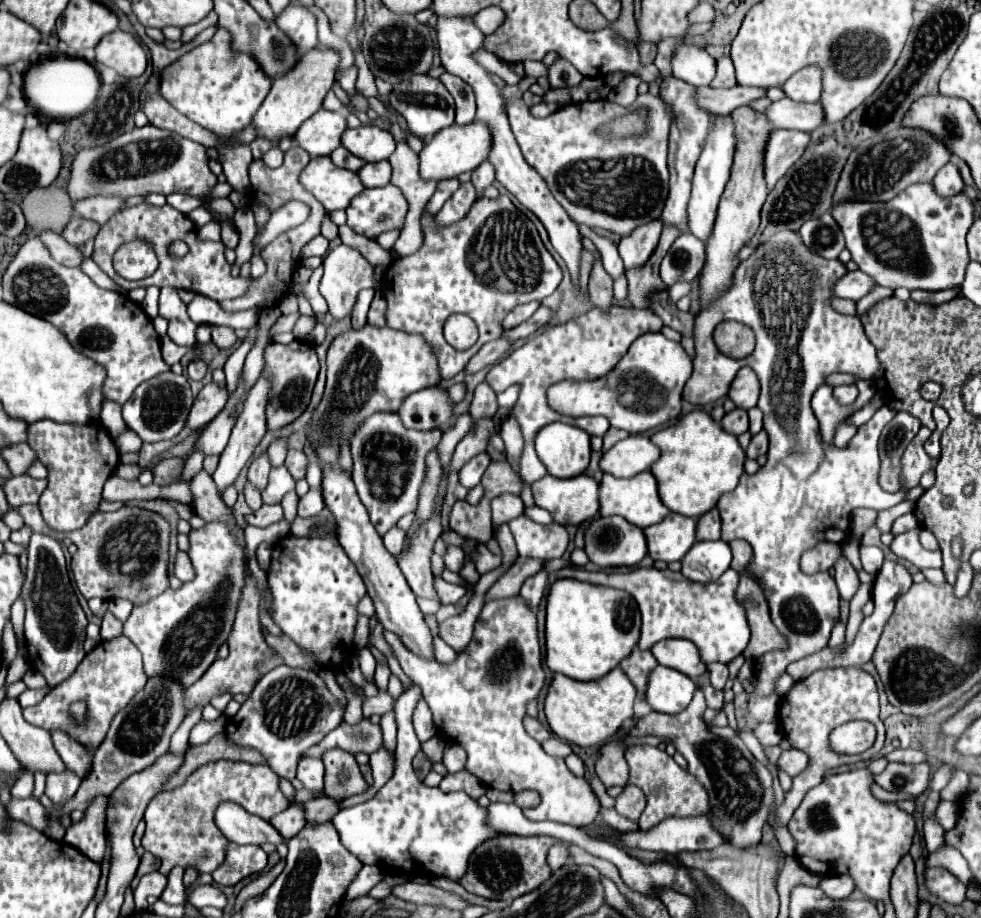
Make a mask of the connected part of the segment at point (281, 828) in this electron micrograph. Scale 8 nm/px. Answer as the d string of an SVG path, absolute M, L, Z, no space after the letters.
M288 806L284 812L270 818L270 824L284 836L284 840L294 838L306 824L304 824L304 812L300 812L300 806Z

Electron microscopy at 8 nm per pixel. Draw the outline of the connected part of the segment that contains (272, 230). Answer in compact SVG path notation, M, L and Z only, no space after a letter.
M300 202L286 204L284 208L278 208L272 213L270 220L264 224L260 234L256 234L256 248L262 248L264 244L270 244L280 232L286 232L288 228L302 224L308 218L308 206Z

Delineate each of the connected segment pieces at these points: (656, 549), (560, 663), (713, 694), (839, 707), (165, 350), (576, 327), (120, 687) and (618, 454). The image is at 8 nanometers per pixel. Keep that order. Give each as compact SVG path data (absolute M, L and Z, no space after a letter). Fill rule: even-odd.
M670 512L662 522L644 528L644 534L648 554L654 560L676 562L682 560L696 542L696 518Z
M562 578L552 584L546 610L546 664L552 672L582 682L598 680L630 656L638 644L640 610L624 590Z
M704 684L702 686L702 692L704 692L704 696L706 696L706 704L710 706L710 708L714 708L714 710L722 710L722 692L720 690L716 690L712 684Z
M836 668L836 670L818 670L812 676L800 680L788 690L788 694L784 694L782 704L780 704L780 724L784 730L784 738L790 740L792 746L804 750L810 756L810 764L792 780L792 788L784 794L784 804L778 806L776 810L776 818L778 824L788 824L788 820L792 818L792 814L788 814L788 810L796 810L798 804L802 802L804 794L814 788L826 770L836 768L840 764L852 764L858 760L868 760L874 754L880 752L882 744L884 744L884 724L880 720L880 696L878 696L878 688L874 684L874 678L860 670L860 668ZM850 720L870 720L876 730L876 742L868 752L862 754L838 754L830 748L830 732L840 726L846 724Z
M164 336L162 338L162 356L164 356L164 362L168 364L168 366L172 366L172 364L176 364L176 362L180 362L180 358L188 352L188 350L192 350L200 346L199 343L194 344L191 348L184 348L184 346L178 346L178 344L172 344L172 340L168 338L168 336Z
M612 306L612 312L604 314L596 308L588 310L586 314L568 320L566 324L546 326L542 334L534 334L528 338L520 348L516 348L508 358L494 364L488 372L486 380L492 384L494 390L506 390L512 384L520 384L520 396L514 406L514 414L518 418L518 426L522 430L524 452L520 456L520 476L526 482L536 482L548 474L546 466L540 462L538 454L534 452L534 436L536 432L546 426L548 422L570 422L590 436L604 436L608 430L608 420L604 416L582 416L570 418L562 416L548 406L546 390L552 384L562 380L598 380L610 374L610 370L622 360L628 352L630 344L646 332L660 332L662 320L650 310L636 310L636 308L620 308Z
M126 636L102 640L90 654L84 656L76 674L64 680L64 684L52 688L40 704L24 708L24 718L32 726L40 726L46 730L60 728L72 736L72 728L68 728L68 704L84 700L88 704L88 728L80 732L80 740L84 740L84 744L88 744L88 748L94 750L100 746L100 740L104 740L114 716L128 706L128 702L136 696L138 690L144 688L146 682L148 676L144 676L140 652L136 652L136 646Z
M634 434L628 436L626 440L616 442L608 452L604 452L600 468L618 478L632 478L644 470L650 470L650 466L658 458L660 448L652 444L648 436Z

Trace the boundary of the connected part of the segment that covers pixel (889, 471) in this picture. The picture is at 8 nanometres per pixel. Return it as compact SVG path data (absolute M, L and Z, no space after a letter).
M898 412L892 422L884 428L880 436L880 460L882 460L882 470L880 470L880 486L886 492L896 492L900 490L900 458L910 444L910 440L918 434L920 422L910 416L908 412Z

